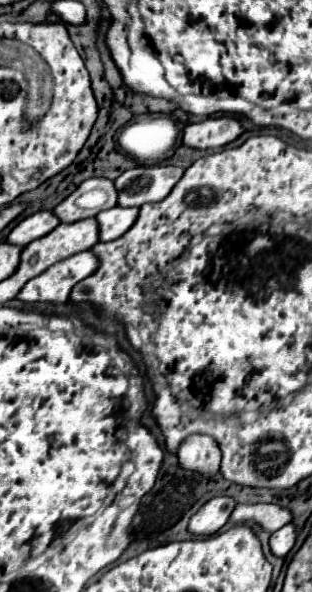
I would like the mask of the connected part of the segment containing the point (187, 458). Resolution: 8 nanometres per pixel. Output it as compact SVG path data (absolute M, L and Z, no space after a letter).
M195 433L181 441L177 449L181 467L189 471L201 471L201 475L215 475L221 463L221 451L211 435Z

